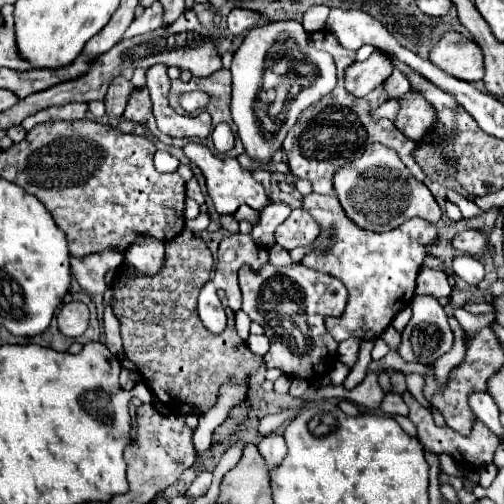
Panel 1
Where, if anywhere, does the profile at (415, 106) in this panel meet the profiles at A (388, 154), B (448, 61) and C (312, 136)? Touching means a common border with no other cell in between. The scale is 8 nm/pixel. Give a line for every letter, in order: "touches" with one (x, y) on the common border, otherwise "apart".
A: apart
B: apart
C: touches (403, 133)

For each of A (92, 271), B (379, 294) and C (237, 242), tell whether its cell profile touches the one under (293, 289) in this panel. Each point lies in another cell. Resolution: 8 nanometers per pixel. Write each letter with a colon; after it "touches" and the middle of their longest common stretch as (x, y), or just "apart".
A: apart
B: touches (346, 303)
C: touches (238, 279)

